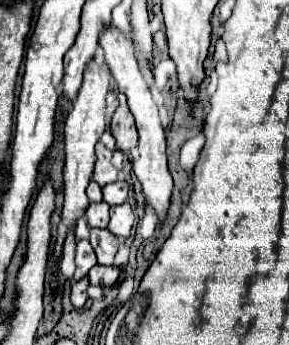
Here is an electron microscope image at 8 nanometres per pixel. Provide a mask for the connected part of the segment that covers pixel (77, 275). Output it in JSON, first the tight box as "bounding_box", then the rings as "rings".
{"bounding_box":[74,240,96,280],"rings":[[[80,240],[76,244],[76,272],[74,272],[74,280],[84,278],[94,264],[96,264],[96,254],[94,254],[90,242],[88,240]]]}

